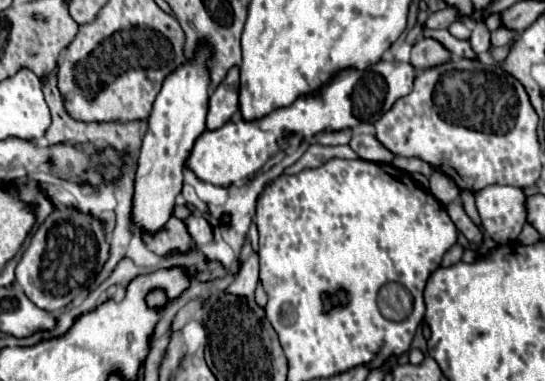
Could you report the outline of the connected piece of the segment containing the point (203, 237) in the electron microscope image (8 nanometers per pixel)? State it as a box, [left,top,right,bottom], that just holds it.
[185,211,215,245]

